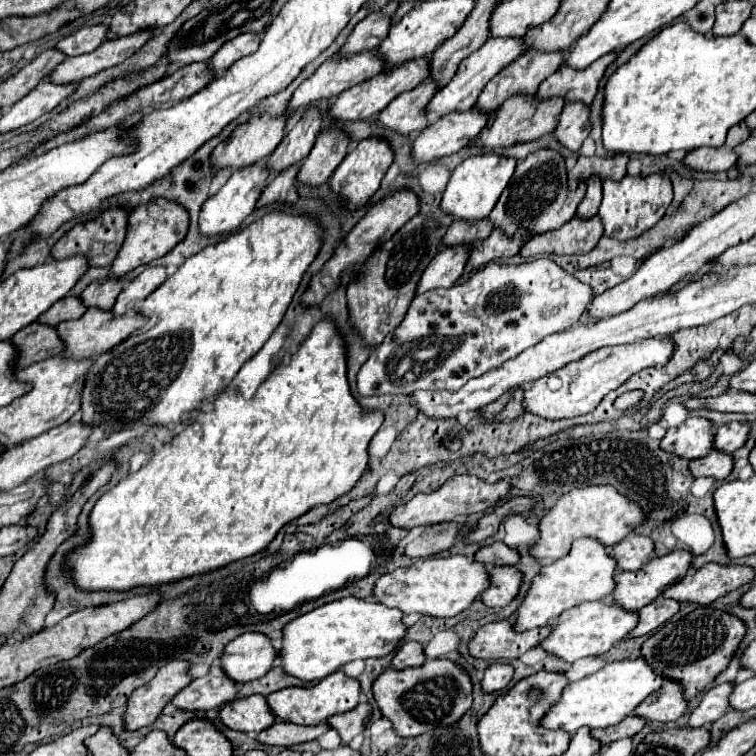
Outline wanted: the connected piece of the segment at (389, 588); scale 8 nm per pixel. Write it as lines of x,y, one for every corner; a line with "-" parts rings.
449,555
449,557
427,557
417,559
411,567
395,569
385,573
375,583
375,595
387,607
397,607
405,615
419,611
423,615
433,617
455,617
461,611
469,609
471,603
491,585
489,569
483,563
465,557
465,555

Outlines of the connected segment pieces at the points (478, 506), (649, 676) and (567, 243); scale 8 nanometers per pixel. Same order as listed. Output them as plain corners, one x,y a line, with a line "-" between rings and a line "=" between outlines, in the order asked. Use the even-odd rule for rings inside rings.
455,475
449,481
445,481
441,489
433,493
427,493
427,495
417,493
405,507
397,507
389,519
391,519
391,525
405,527
405,529
427,525
427,523
443,523
443,521
461,519
471,513
479,513
479,511
487,511
495,507
501,499
507,497
509,489
511,489
511,479
501,479
497,483
485,483
483,479
473,477
473,475
=
643,655
637,659
613,661
605,665
601,671
571,683
563,691
559,703
555,703
555,707
551,707
547,717
543,717
541,725
545,725
547,729
565,729
569,733
575,733
583,725
591,729
617,725
627,715
631,715
639,707
639,703
643,703
649,695
657,693
663,687
663,683
665,677
657,675
647,663
647,659
643,659
=
595,215
591,219
573,217
561,229
547,231
543,235
533,235
521,249
523,257
535,255
585,255
595,249
603,235
601,219

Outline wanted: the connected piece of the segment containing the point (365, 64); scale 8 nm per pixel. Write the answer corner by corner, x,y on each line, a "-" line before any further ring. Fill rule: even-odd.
371,51
359,53
343,61
325,61
309,79
305,79
293,93
287,111
313,105
321,99
331,99
345,89
367,81
379,73
379,63
371,59

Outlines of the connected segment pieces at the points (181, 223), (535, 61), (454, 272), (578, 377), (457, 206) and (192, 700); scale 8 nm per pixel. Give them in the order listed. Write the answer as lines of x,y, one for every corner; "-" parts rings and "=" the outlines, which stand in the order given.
153,199
147,205
135,207
129,213
127,235
125,235
125,241
123,241
115,261
111,263
109,279
121,279
135,267
147,265
159,257
167,255
167,251
171,251
171,247
175,247
175,243
179,243
179,239
183,239
183,235
187,233
187,227
189,227
187,211
183,211
183,207
179,207
177,203
171,203
167,199
=
531,51
521,55
485,85
475,109
481,113
493,113
513,95
535,95
537,87
559,69
559,55
563,53
=
441,247
441,251
433,257
433,261
423,271
415,293
421,295
429,289
453,287
461,277
467,263
467,247
=
667,337
663,339
643,339
631,345
613,345
601,347
585,357
567,363
565,367
537,379
523,393
523,407
527,413
543,417
543,419
563,419
563,417
579,417
591,413
599,401
619,385
623,385
631,375
643,371
647,367
665,367
671,361
675,351
675,343
=
483,153
483,155
475,155
475,157
465,159
451,173
451,179
449,179
447,189
443,193
443,199
441,199
441,211
451,215
453,219
465,219
465,221
485,219
491,213
491,209
495,207
501,191
507,187
515,165
517,165
515,159
499,157
495,153
=
211,667
205,677
193,679
187,689
179,691
171,703
175,703
179,709
207,711
233,701
239,693
239,687
241,683
233,683
223,667

